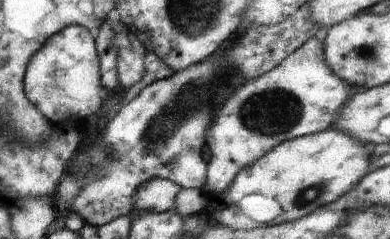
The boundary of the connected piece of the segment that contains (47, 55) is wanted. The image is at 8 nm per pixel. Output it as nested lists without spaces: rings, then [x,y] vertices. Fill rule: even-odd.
[[[70,25],[45,42],[42,49],[31,58],[25,75],[26,98],[42,112],[51,124],[69,122],[78,126],[84,123],[87,117],[100,110],[103,100],[99,96],[99,91],[103,87],[100,84],[100,65],[94,40],[95,34],[87,28]]]

